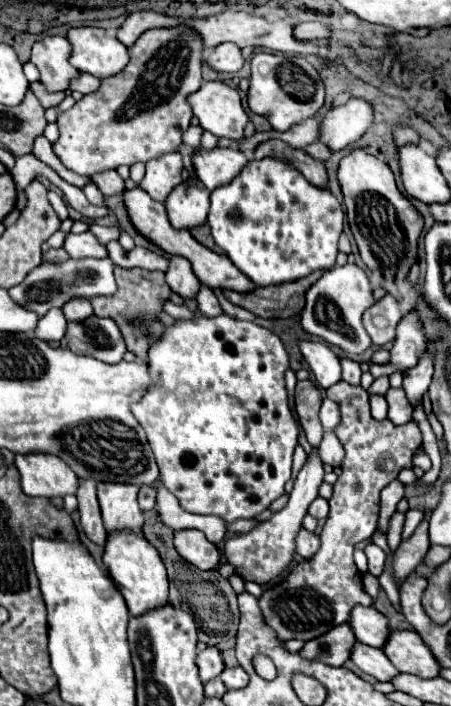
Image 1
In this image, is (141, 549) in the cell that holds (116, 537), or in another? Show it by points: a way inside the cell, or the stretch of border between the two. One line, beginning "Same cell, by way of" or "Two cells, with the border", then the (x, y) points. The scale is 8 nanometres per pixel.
Same cell, by way of (128, 551)

